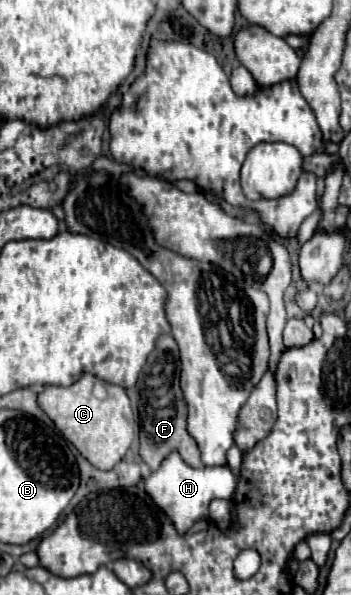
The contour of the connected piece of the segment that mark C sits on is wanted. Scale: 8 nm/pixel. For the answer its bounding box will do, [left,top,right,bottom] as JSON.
[38,374,140,470]

